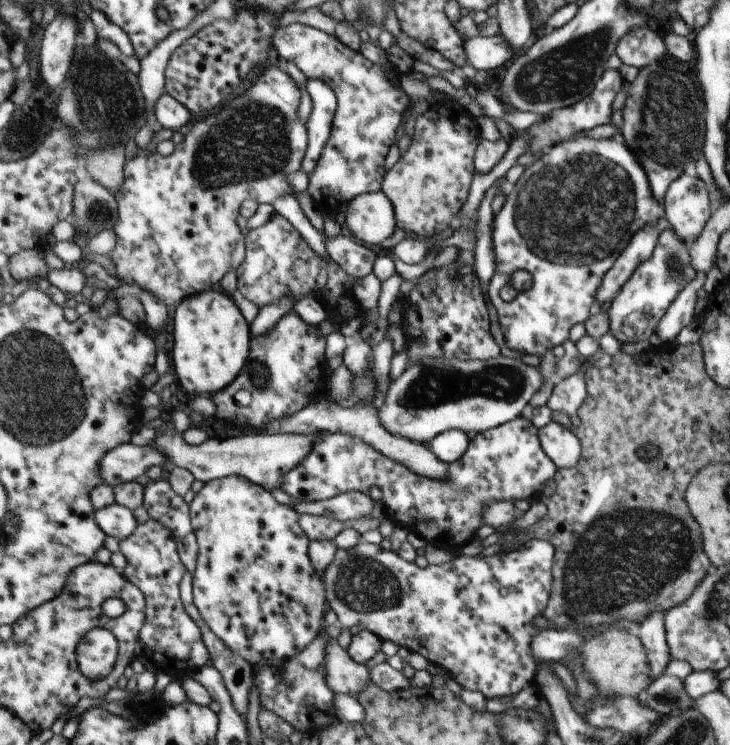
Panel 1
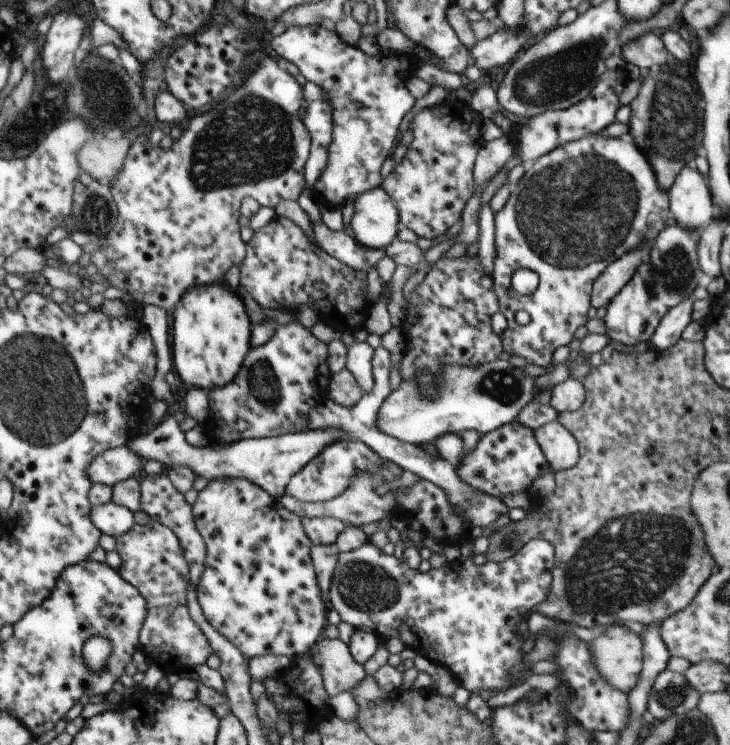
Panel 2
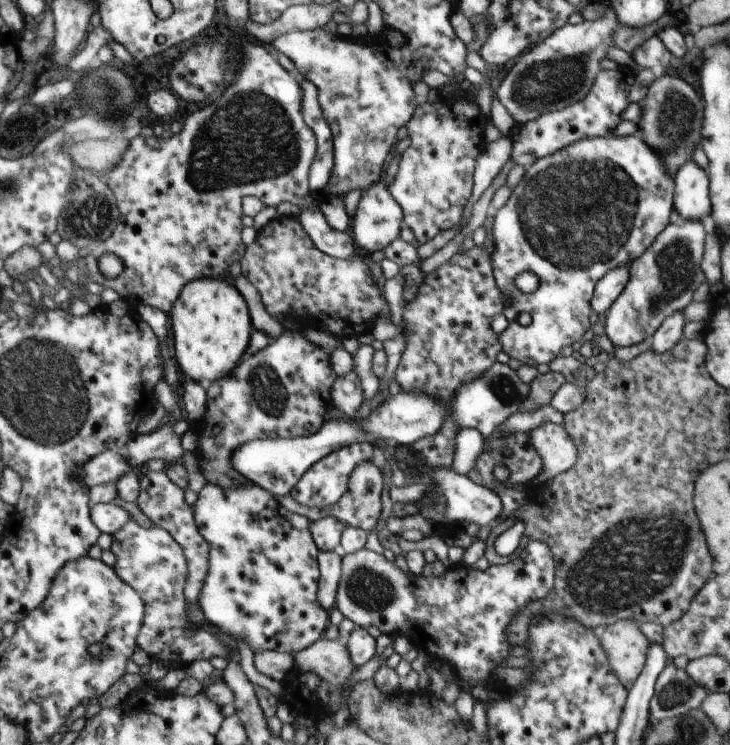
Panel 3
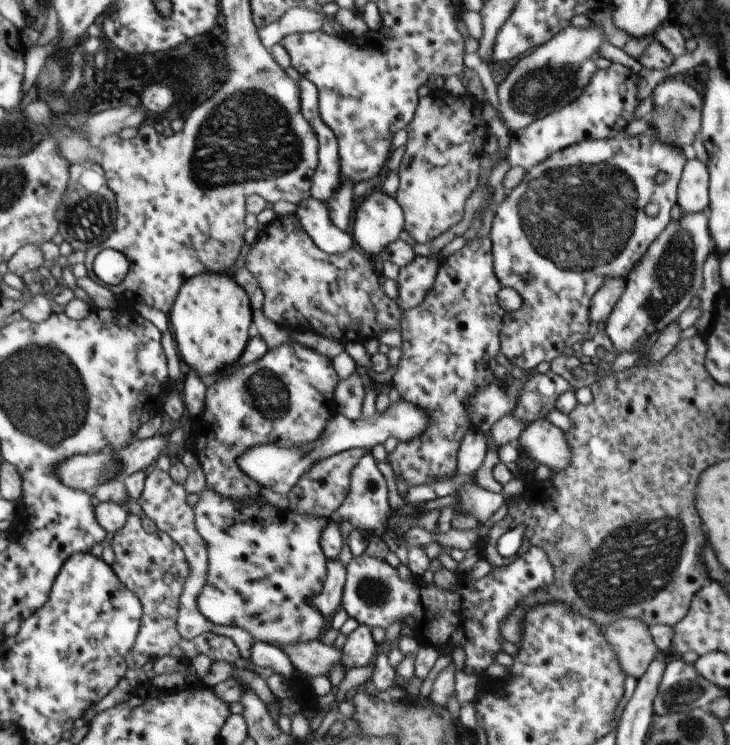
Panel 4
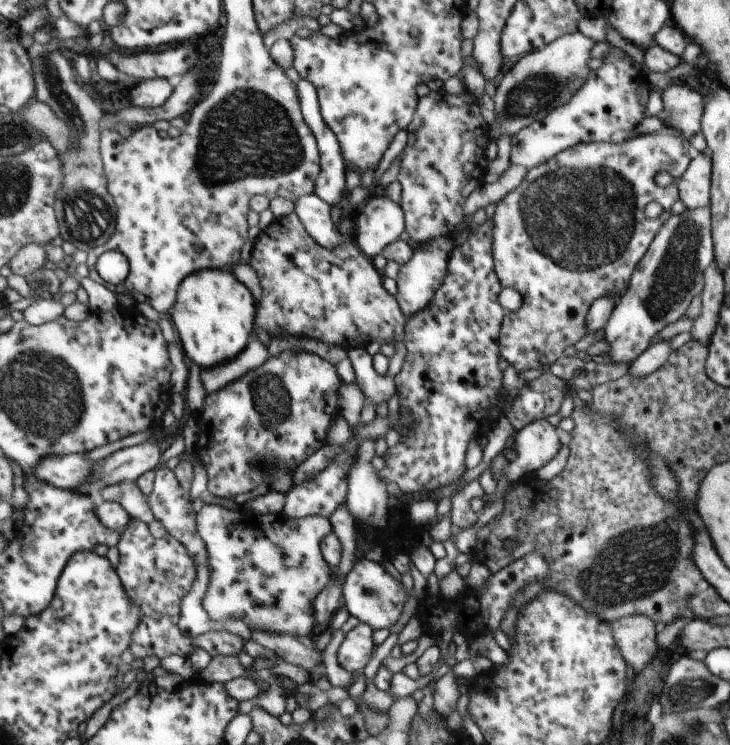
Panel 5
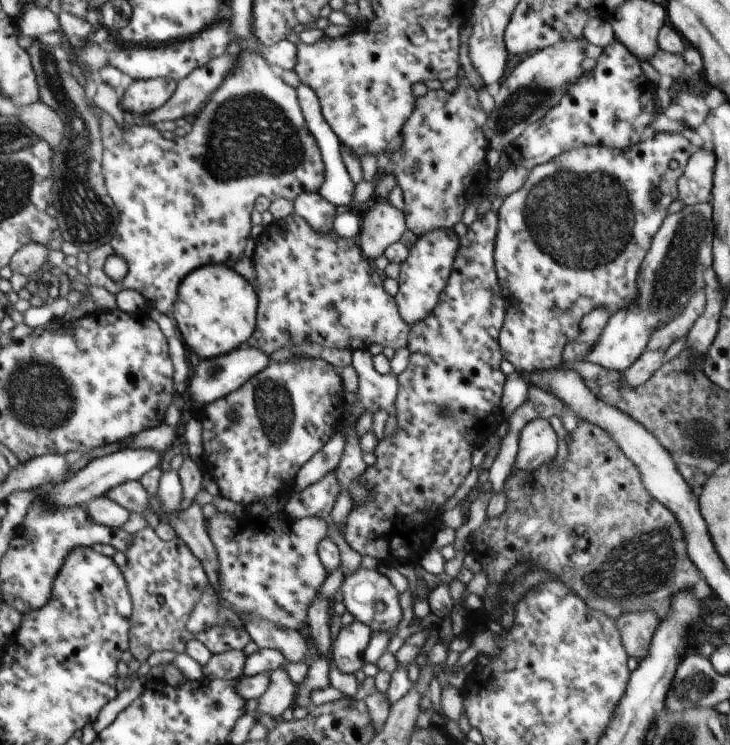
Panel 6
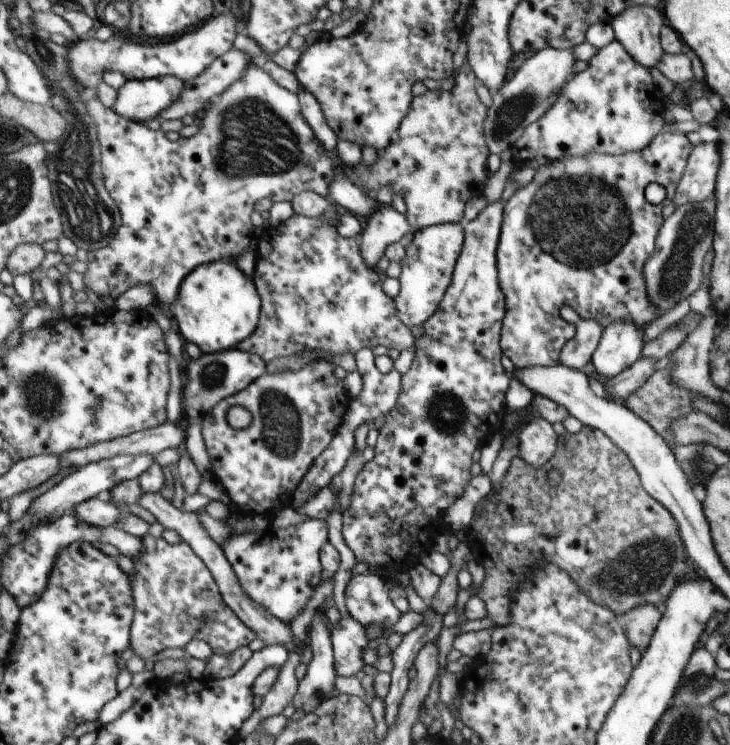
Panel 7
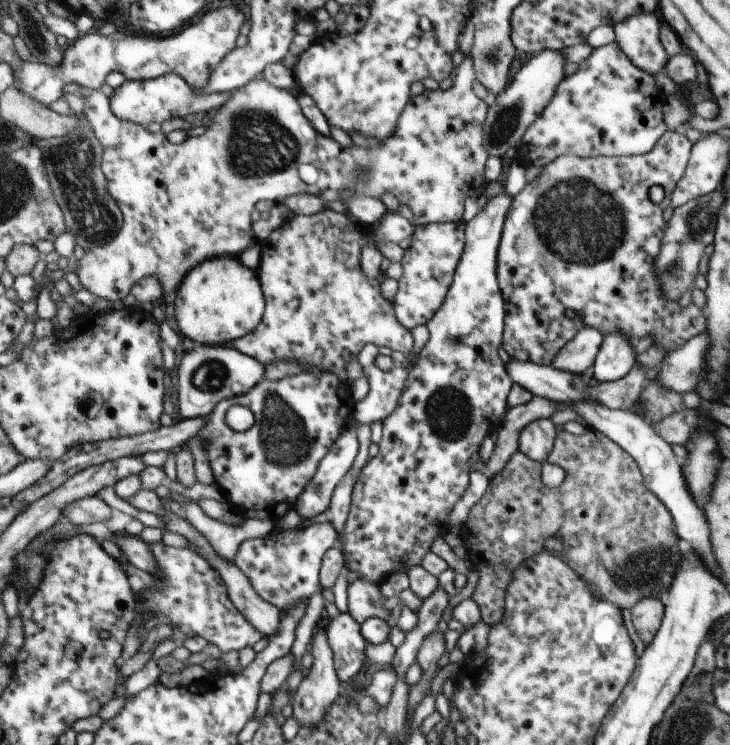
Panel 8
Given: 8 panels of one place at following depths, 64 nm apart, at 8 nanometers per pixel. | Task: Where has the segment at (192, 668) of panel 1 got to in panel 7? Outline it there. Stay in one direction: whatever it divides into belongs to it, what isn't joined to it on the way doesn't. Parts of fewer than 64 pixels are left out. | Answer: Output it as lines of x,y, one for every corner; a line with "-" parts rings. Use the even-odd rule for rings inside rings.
146,533
142,540
142,550
134,560
132,573
132,594
135,596
135,620
131,628
132,650
138,658
148,660
150,656
166,648
183,648
192,639
202,639
210,645
213,654
227,655
238,648
248,647
256,639
256,634
236,616
230,606
222,600
216,580
210,568
195,553
195,550
184,541
169,544
162,537
154,538

